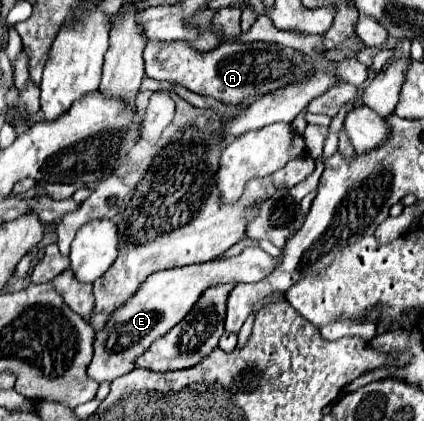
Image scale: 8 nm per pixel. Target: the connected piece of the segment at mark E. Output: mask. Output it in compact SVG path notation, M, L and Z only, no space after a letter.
M246 247L240 255L232 259L214 259L202 265L188 265L152 273L128 301L114 309L108 323L100 331L96 331L94 355L92 363L88 365L88 377L104 383L114 381L122 373L128 373L128 369L134 369L134 359L142 355L154 339L162 337L162 333L168 333L178 321L182 321L182 317L192 309L194 301L198 301L204 289L208 289L210 285L218 285L218 281L256 283L268 277L280 261L280 257L272 257L260 247Z

